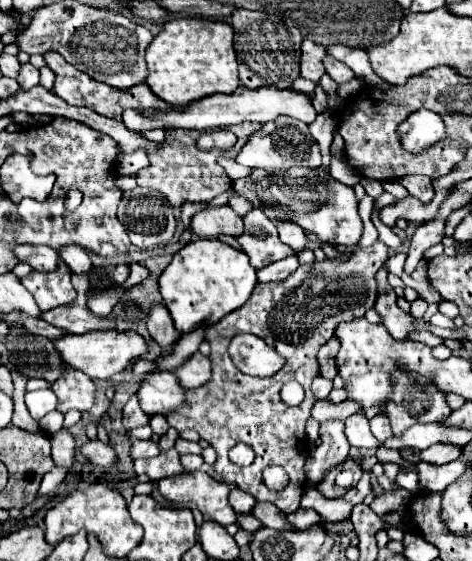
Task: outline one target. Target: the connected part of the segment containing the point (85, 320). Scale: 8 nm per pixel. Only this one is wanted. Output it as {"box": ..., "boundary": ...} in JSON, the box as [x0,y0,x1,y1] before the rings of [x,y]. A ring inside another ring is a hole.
{"box":[41,272,115,334],"boundary":[[[71,272],[71,283],[74,287],[79,287],[77,298],[71,304],[51,308],[41,314],[41,318],[57,328],[63,328],[69,334],[85,334],[89,330],[111,330],[115,328],[115,318],[99,318],[87,308],[85,292],[89,287],[87,274],[75,274]]]}

